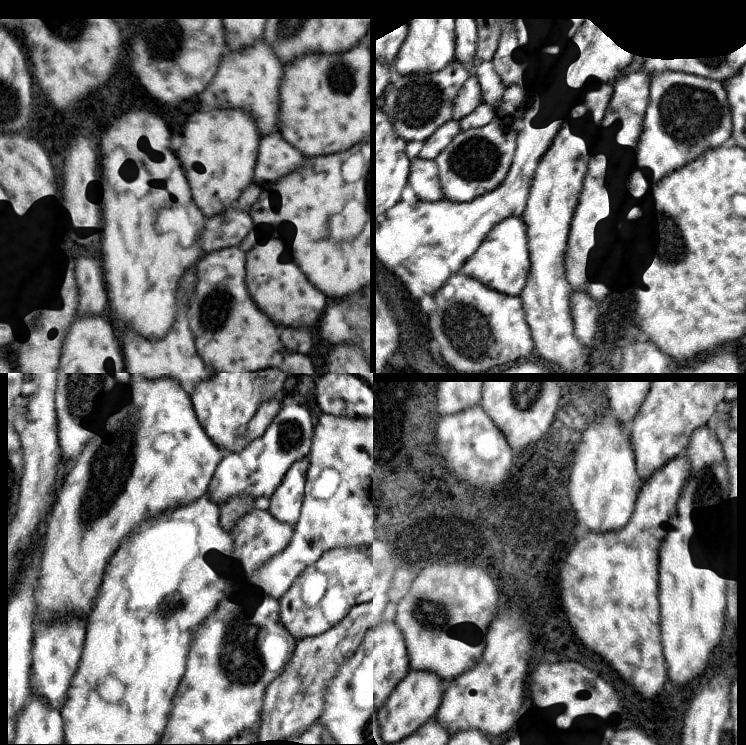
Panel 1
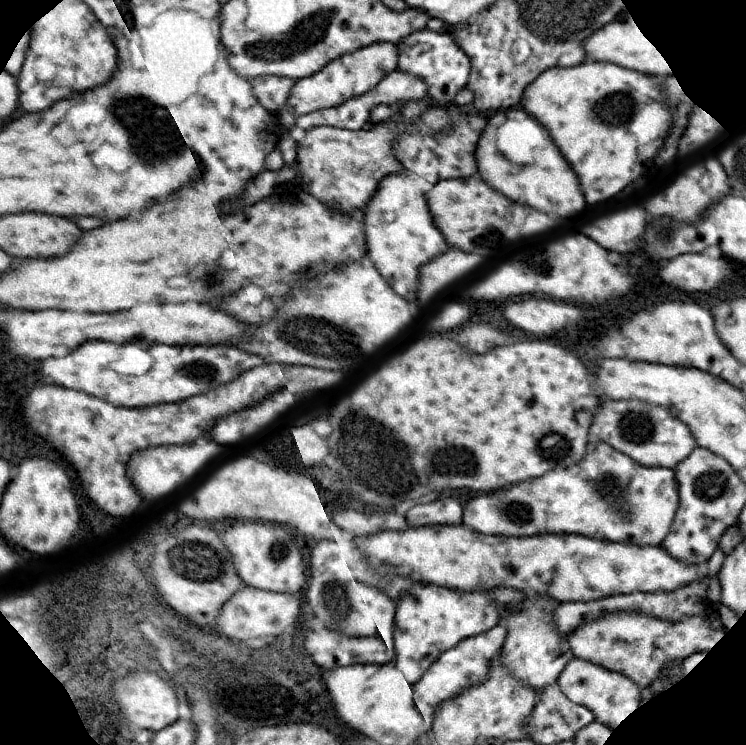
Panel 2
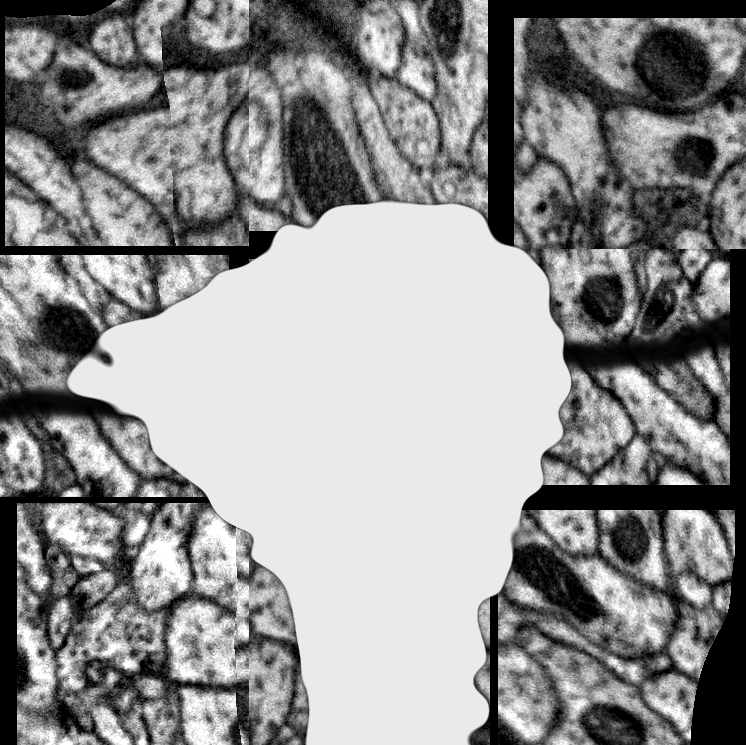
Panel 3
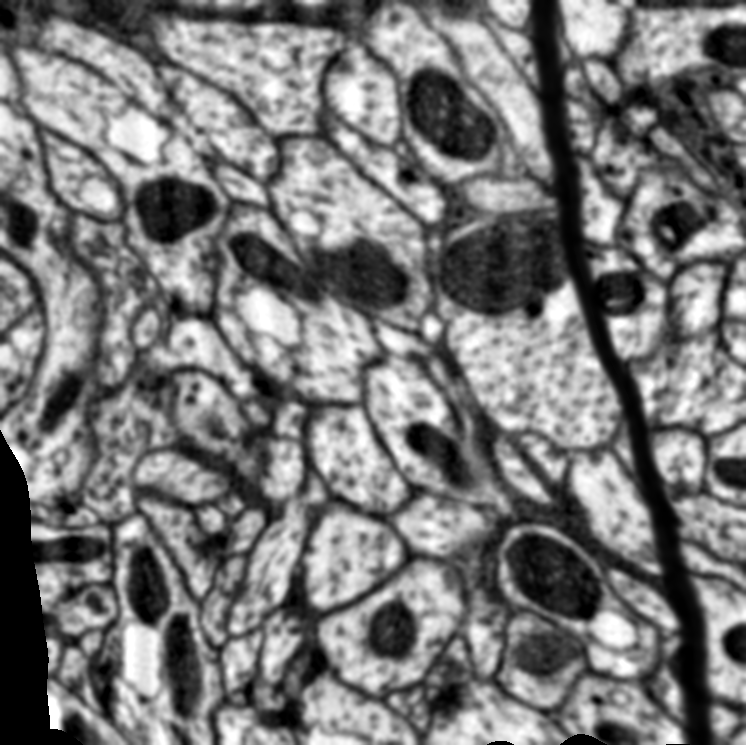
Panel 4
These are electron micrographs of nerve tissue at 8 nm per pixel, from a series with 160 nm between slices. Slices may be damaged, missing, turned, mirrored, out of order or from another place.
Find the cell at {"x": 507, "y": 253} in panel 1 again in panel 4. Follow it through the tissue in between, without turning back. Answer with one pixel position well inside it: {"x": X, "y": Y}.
{"x": 589, "y": 210}

